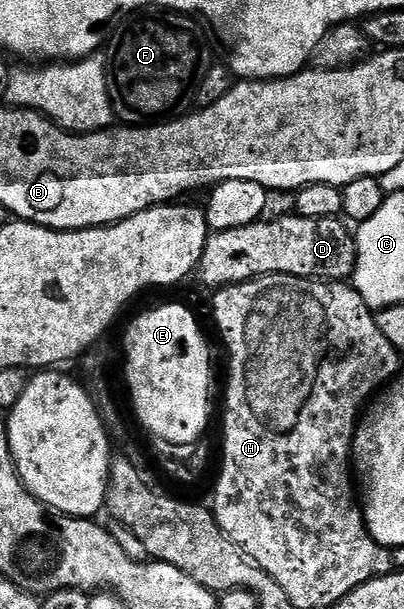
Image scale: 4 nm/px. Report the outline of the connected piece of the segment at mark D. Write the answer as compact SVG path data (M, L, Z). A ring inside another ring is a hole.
M298 213L260 221L241 229L211 231L197 276L210 289L231 287L262 275L292 275L320 281L347 281L354 276L359 254L352 228L342 218L310 219Z

